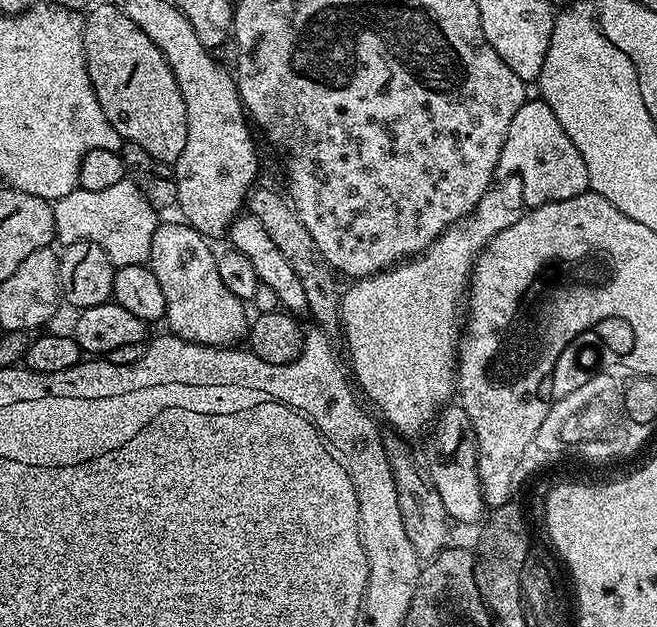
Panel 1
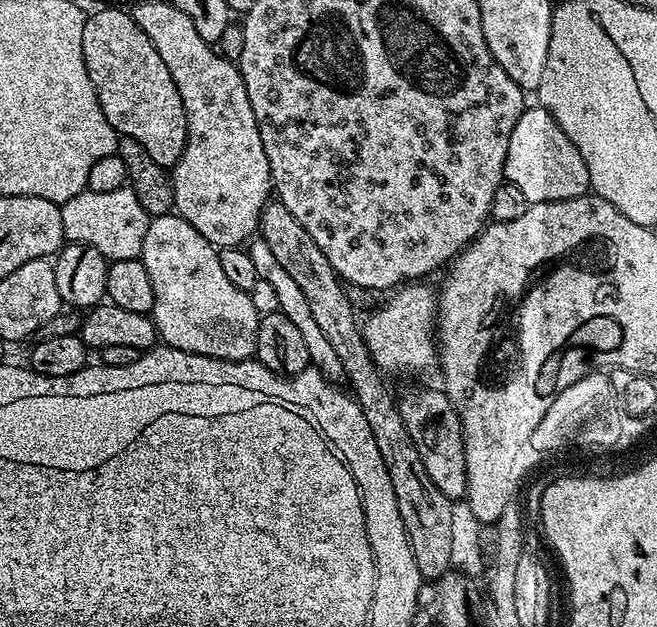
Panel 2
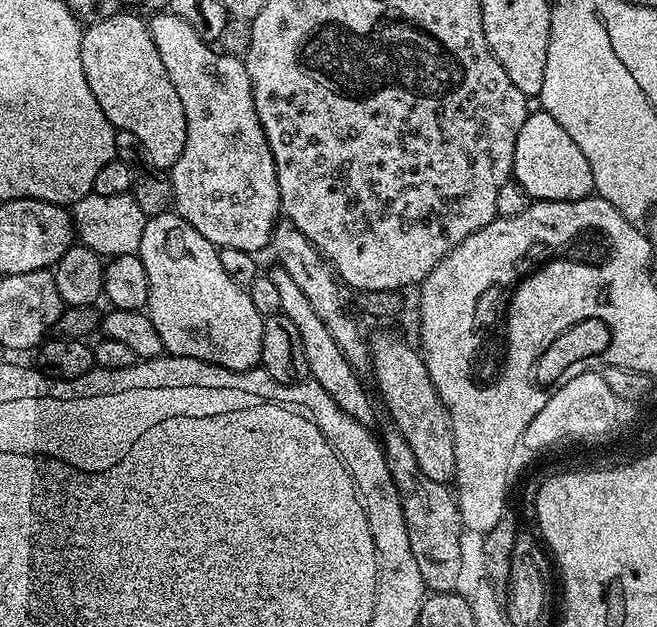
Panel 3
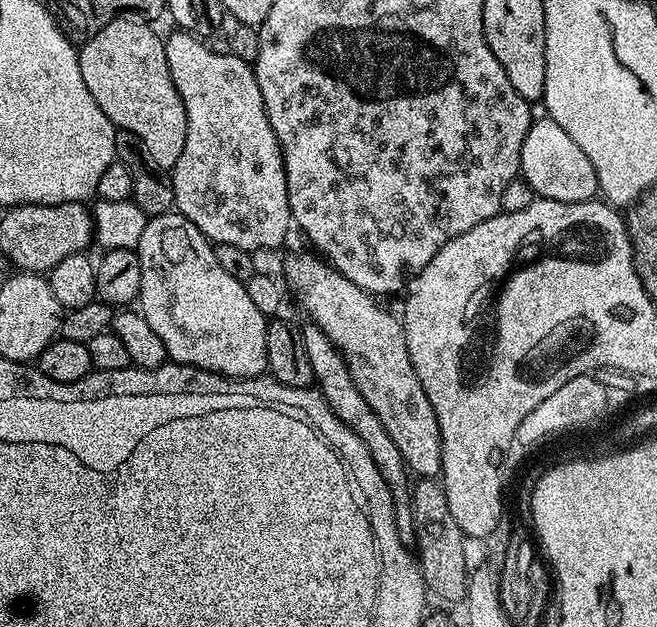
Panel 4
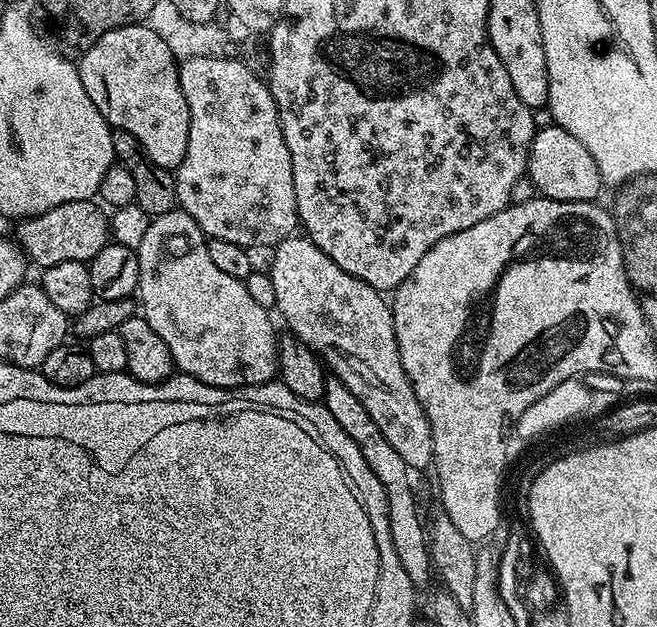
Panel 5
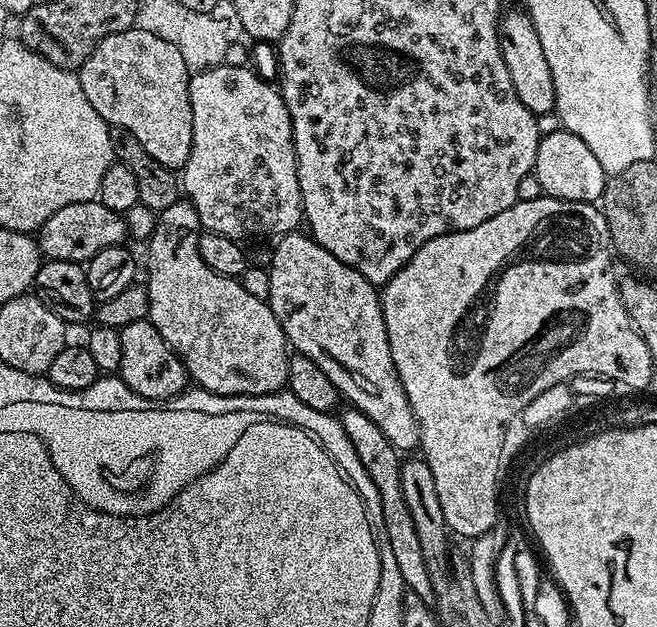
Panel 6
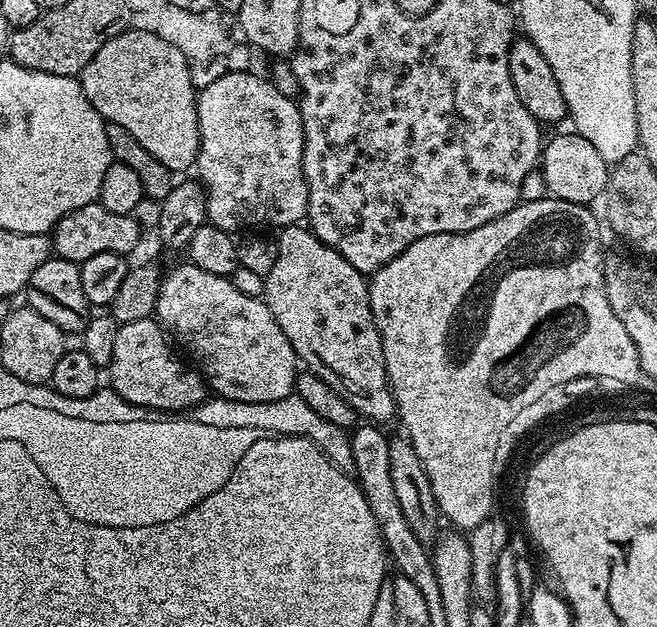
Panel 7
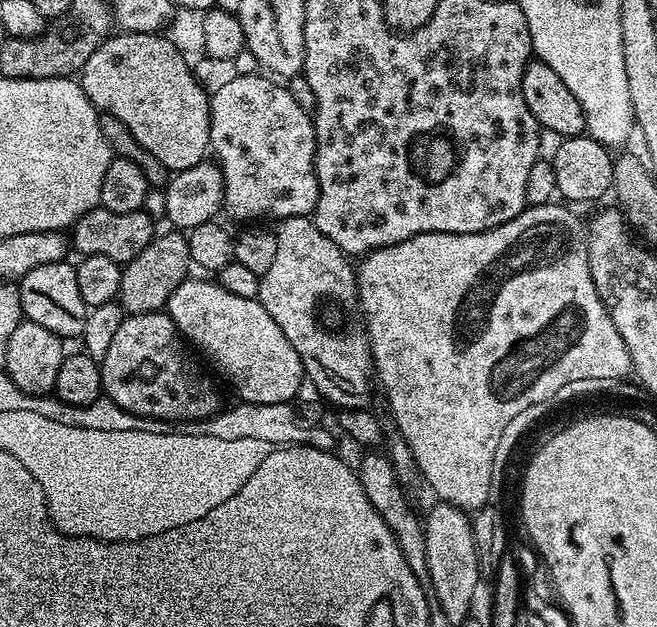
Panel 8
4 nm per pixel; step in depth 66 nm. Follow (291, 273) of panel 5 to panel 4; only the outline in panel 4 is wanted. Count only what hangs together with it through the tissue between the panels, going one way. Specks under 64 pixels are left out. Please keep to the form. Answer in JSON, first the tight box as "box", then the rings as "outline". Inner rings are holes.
{"box":[285,252,442,478],"outline":[[[300,252],[285,262],[287,291],[296,295],[301,310],[308,315],[307,319],[317,324],[326,334],[326,338],[330,338],[330,342],[334,342],[336,349],[344,355],[344,361],[348,363],[358,390],[362,390],[362,398],[370,402],[370,410],[378,414],[382,426],[386,426],[390,438],[394,438],[398,450],[402,450],[402,458],[409,473],[416,478],[439,477],[442,466],[442,434],[438,430],[434,406],[430,406],[430,398],[426,398],[426,390],[422,390],[422,382],[418,382],[418,374],[410,362],[403,323],[397,317],[395,320],[386,309],[379,308],[376,305],[379,304],[377,297],[372,293],[362,290],[362,286],[354,286],[354,282],[350,282],[350,278],[343,276],[337,268],[325,262],[319,255],[308,252]]]}

